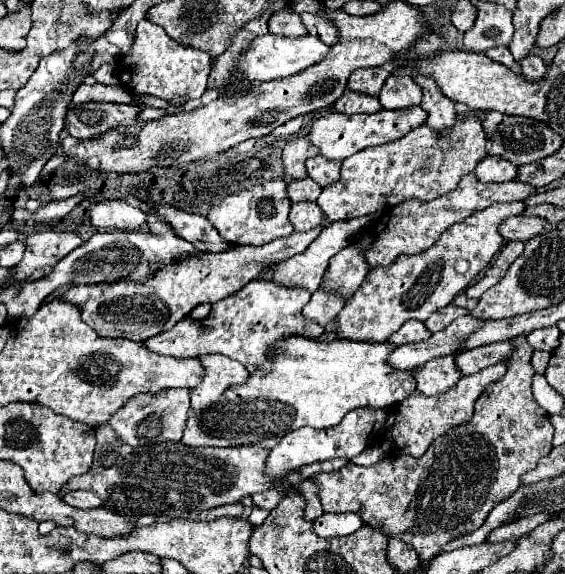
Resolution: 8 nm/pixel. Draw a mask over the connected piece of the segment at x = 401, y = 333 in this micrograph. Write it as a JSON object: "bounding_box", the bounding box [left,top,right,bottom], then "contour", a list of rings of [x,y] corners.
{"bounding_box":[389,321,431,345],"contour":[[[407,321],[397,333],[393,333],[389,337],[389,343],[393,345],[405,345],[405,343],[415,343],[415,341],[425,341],[431,333],[427,331],[427,327],[421,321]]]}

